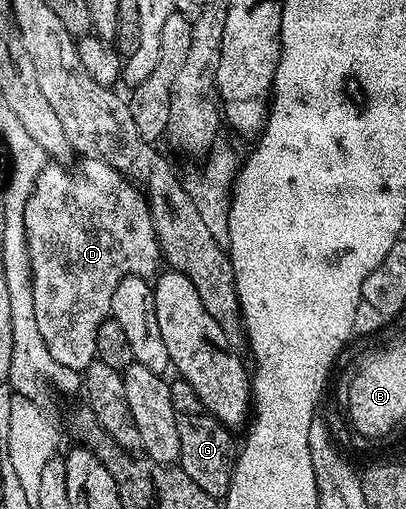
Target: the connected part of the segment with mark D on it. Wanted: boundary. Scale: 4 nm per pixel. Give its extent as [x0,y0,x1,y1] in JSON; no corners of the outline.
[26,157,162,372]

